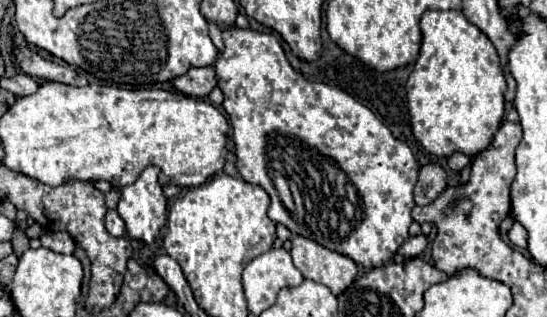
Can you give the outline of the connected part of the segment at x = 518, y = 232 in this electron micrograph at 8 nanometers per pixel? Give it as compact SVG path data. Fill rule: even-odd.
M515 222L513 228L509 230L509 240L511 240L517 248L527 248L527 232L525 232L525 228L523 228L519 222Z

